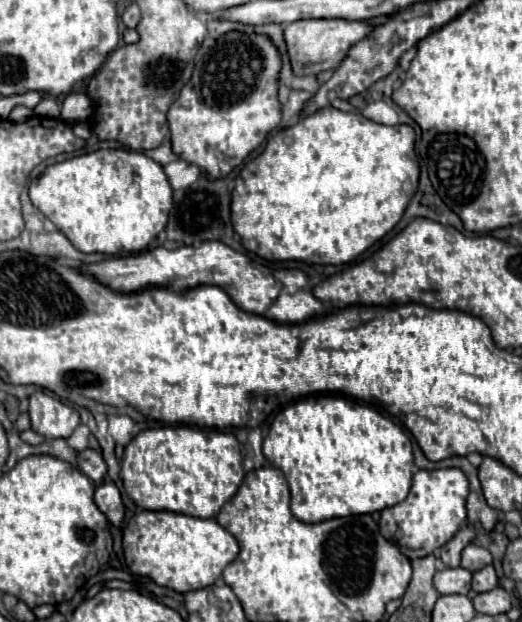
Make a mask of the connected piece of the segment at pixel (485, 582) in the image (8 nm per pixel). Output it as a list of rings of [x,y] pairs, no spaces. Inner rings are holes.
[[[484,566],[482,570],[472,574],[472,590],[474,592],[488,592],[498,586],[498,576],[494,572],[494,566]]]

